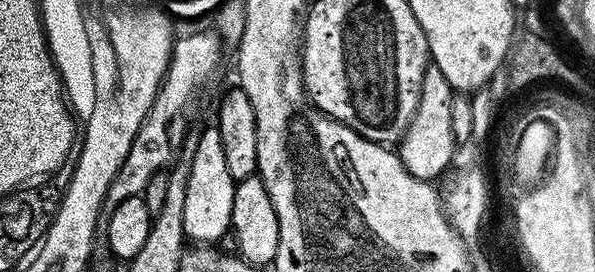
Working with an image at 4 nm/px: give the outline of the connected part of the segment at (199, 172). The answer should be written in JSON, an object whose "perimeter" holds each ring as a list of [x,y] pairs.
{"perimeter":[[[218,127],[202,130],[199,133],[197,151],[193,154],[189,183],[185,191],[185,235],[188,242],[219,243],[228,236],[236,184],[229,175],[229,166],[225,164],[225,147],[221,147],[221,131]]]}

